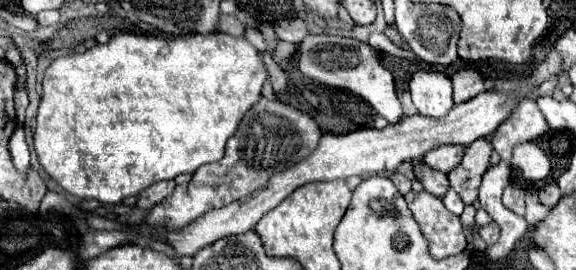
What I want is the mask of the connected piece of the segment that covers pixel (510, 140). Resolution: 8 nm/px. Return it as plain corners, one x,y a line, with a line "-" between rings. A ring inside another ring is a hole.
523,98
517,102
511,116
495,130
491,144
501,156
501,160
511,164
515,146
533,142
539,136
543,136
547,130
549,130
547,122
543,120
543,114
539,112
537,104
529,98

